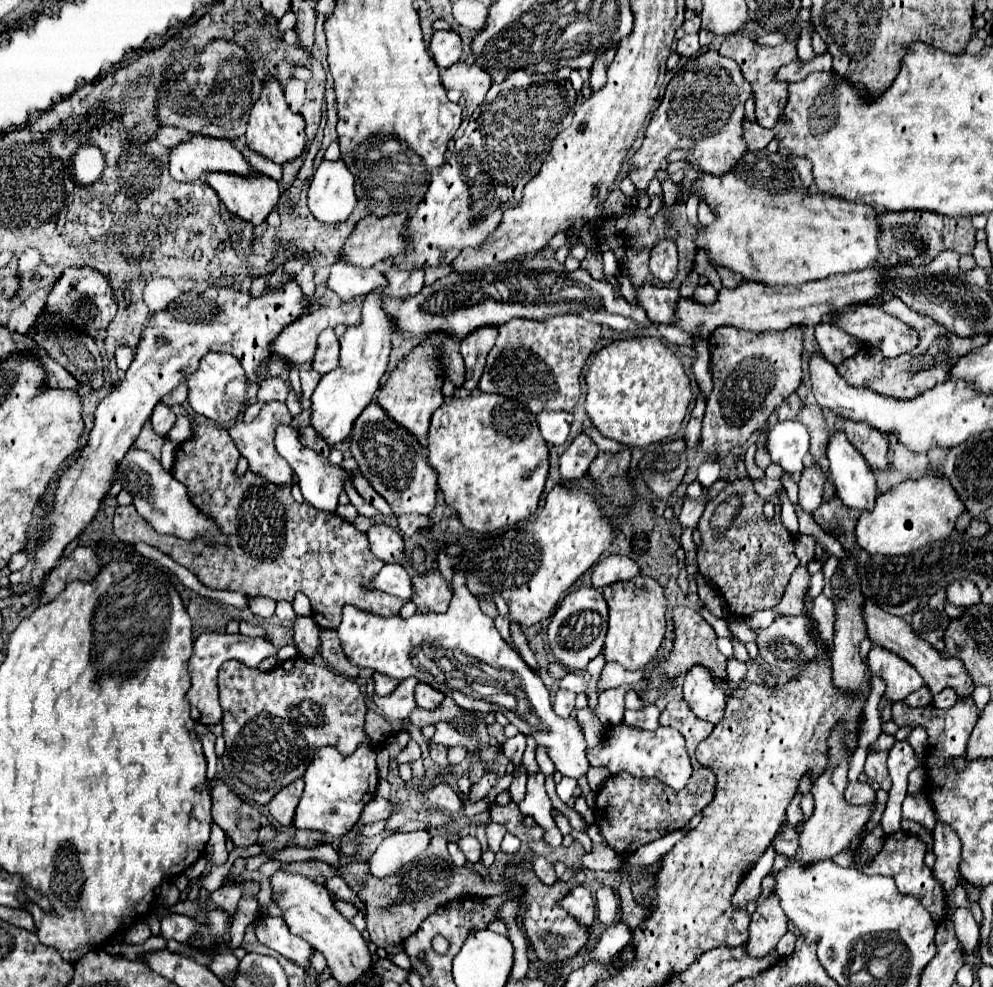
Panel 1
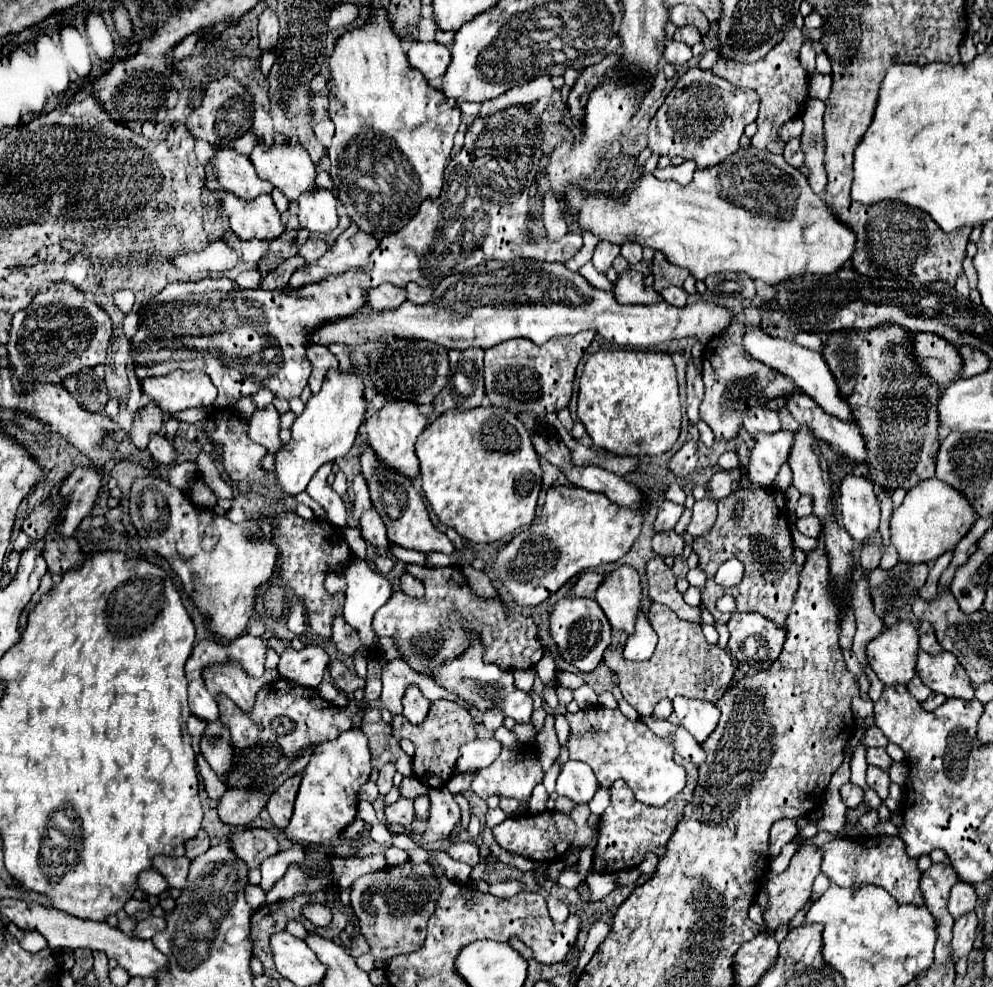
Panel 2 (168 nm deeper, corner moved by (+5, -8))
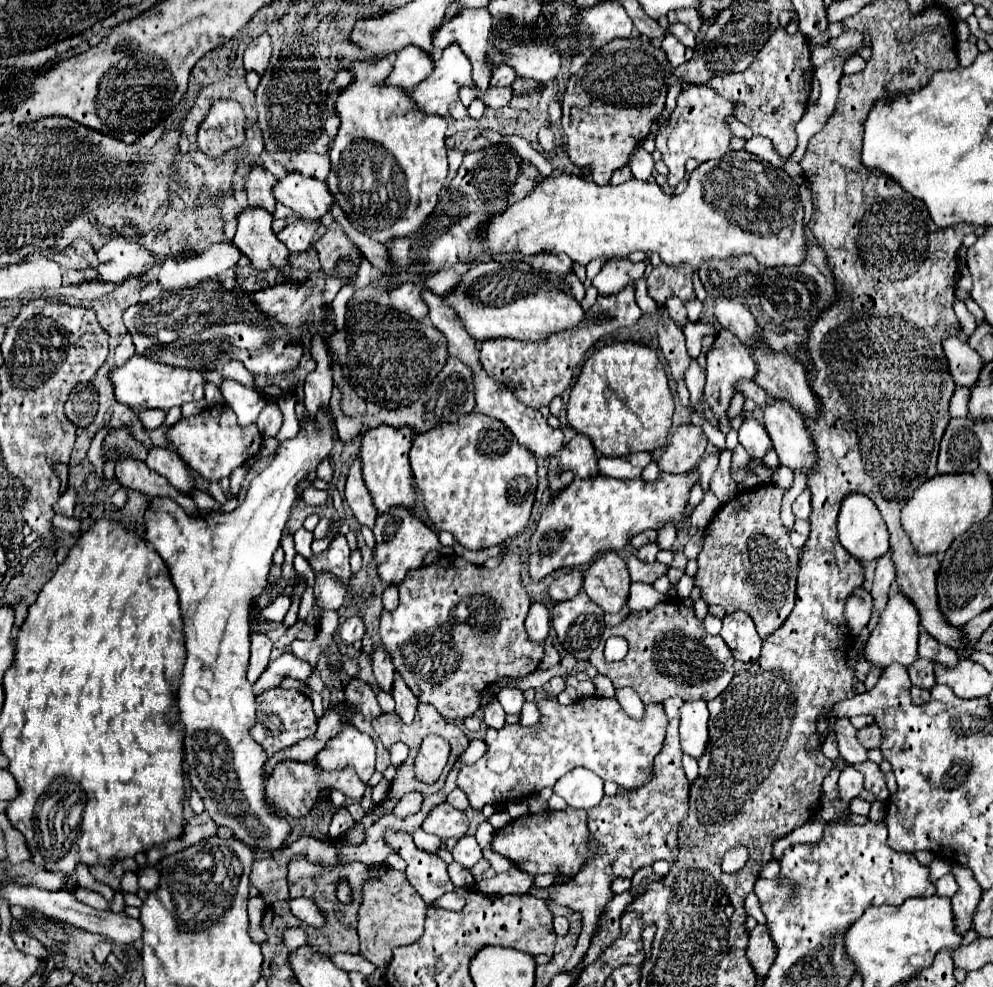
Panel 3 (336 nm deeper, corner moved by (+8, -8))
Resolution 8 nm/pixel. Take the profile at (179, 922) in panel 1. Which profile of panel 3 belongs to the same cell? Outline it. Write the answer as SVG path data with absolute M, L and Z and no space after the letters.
M7 884L7 886L1 886L1 894L7 898L7 902L13 906L13 904L19 904L21 908L29 908L29 910L41 910L45 912L47 916L53 916L57 920L63 920L63 922L69 922L73 926L79 926L87 932L97 932L97 934L103 934L107 938L111 938L117 946L131 946L135 944L139 938L141 938L141 922L139 920L133 920L133 918L127 918L123 912L121 914L113 914L113 912L107 912L107 910L95 910L91 906L85 906L81 902L75 900L75 896L69 892L69 890L57 890L57 892L49 892L49 890L41 890L41 888L35 888L35 886L21 886L21 884Z

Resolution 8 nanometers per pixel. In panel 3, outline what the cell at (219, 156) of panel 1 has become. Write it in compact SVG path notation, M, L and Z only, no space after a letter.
M253 166L251 172L245 176L245 186L247 186L247 196L249 204L253 208L265 208L267 212L275 212L275 196L273 196L273 186L275 186L275 176L267 172L261 166Z

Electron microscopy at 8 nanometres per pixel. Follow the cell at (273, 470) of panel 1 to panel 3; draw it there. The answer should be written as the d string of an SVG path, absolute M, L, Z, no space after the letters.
M219 406L219 408L205 408L197 416L179 420L165 432L165 436L189 468L199 472L207 482L213 482L227 478L235 468L245 464L247 450L251 444L257 444L255 438L259 438L259 432L255 426L243 428L237 422L237 416L235 412L231 412L231 408Z

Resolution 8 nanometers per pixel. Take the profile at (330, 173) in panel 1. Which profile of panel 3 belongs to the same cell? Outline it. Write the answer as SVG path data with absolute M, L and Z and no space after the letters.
M297 218L293 224L287 224L277 238L287 246L289 252L305 252L311 246L311 238L319 226L319 220Z

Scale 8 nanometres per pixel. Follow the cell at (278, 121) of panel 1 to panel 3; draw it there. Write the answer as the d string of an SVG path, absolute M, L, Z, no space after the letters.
M289 172L285 178L281 178L275 184L273 194L277 202L285 204L299 218L305 220L323 218L331 210L331 204L335 202L325 182L313 180L299 172Z

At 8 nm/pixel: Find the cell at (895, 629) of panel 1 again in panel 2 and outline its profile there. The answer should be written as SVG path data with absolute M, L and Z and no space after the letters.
M918 650L916 674L932 692L946 694L948 698L974 698L970 678L952 652L928 654L924 650Z

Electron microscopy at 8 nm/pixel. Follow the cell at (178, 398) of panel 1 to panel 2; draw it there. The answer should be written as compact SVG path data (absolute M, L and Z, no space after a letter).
M148 402L140 412L138 412L138 418L134 418L134 424L132 424L132 430L128 432L132 436L132 442L146 450L148 446L148 436L152 432L158 432L162 430L162 422L164 422L164 412L158 408L158 404L152 404Z

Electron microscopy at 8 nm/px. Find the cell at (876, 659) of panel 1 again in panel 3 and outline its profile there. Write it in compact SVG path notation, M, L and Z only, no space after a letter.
M893 584L889 588L889 600L887 606L877 622L877 626L873 628L869 642L865 646L865 658L879 668L887 668L893 662L899 662L903 666L911 666L913 660L917 660L917 638L919 638L919 612L915 612L915 606L911 604L911 600L907 600L907 596L903 596L903 592L899 590L897 584Z

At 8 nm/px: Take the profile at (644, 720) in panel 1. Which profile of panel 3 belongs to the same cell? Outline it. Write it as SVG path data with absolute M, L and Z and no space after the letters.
M669 698L663 702L665 706L665 712L667 712L667 718L673 720L673 718L679 718L679 708L683 706L683 702L679 698Z

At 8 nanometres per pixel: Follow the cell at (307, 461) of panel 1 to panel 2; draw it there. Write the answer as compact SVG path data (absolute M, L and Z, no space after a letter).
M274 406L256 410L254 416L250 418L250 430L248 430L250 440L262 444L272 454L276 454L278 448L284 448L284 442L280 440L278 432L280 432L280 414Z

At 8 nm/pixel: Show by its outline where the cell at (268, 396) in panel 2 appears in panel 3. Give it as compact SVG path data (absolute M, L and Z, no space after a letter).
M231 360L231 362L227 362L227 364L223 366L223 376L233 378L233 380L237 380L237 382L241 382L241 384L253 388L253 380L251 380L253 376L251 376L251 372L249 372L239 360Z

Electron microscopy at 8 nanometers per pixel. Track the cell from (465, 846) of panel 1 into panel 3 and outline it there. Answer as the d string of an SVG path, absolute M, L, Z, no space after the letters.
M463 836L457 842L457 846L453 848L451 854L453 854L453 860L459 862L459 864L463 864L465 868L471 868L473 864L477 864L483 858L481 848L479 848L475 836Z

